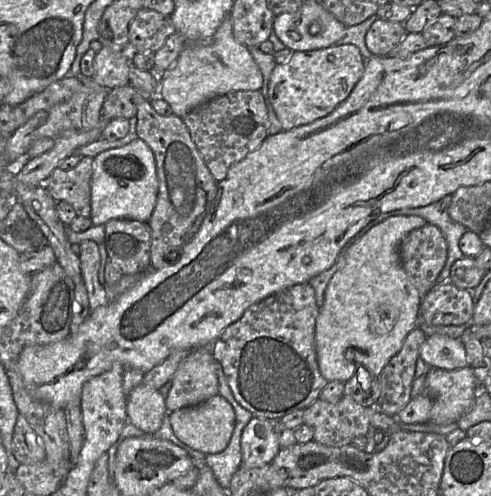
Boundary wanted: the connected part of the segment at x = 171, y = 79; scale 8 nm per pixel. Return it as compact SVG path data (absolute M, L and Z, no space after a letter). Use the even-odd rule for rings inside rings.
M230 14L216 30L211 44L187 43L175 63L158 78L158 95L169 104L172 113L180 118L218 96L243 90L261 90L263 84L262 72L248 47L238 43L233 36Z

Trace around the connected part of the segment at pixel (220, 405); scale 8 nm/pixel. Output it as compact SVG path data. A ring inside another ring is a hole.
M218 394L200 405L171 412L169 420L174 434L182 442L204 454L216 454L224 451L230 442L235 427L235 412L231 404Z

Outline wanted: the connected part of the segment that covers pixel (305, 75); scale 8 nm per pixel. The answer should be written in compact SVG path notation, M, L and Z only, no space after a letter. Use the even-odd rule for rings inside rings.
M353 44L294 51L285 64L277 64L272 72L268 94L284 131L310 124L329 115L350 95L365 71L366 59Z

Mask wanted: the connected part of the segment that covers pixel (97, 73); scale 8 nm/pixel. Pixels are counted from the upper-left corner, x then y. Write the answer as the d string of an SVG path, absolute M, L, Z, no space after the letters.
M105 45L96 54L93 79L107 89L129 84L132 62L126 51L115 51Z

